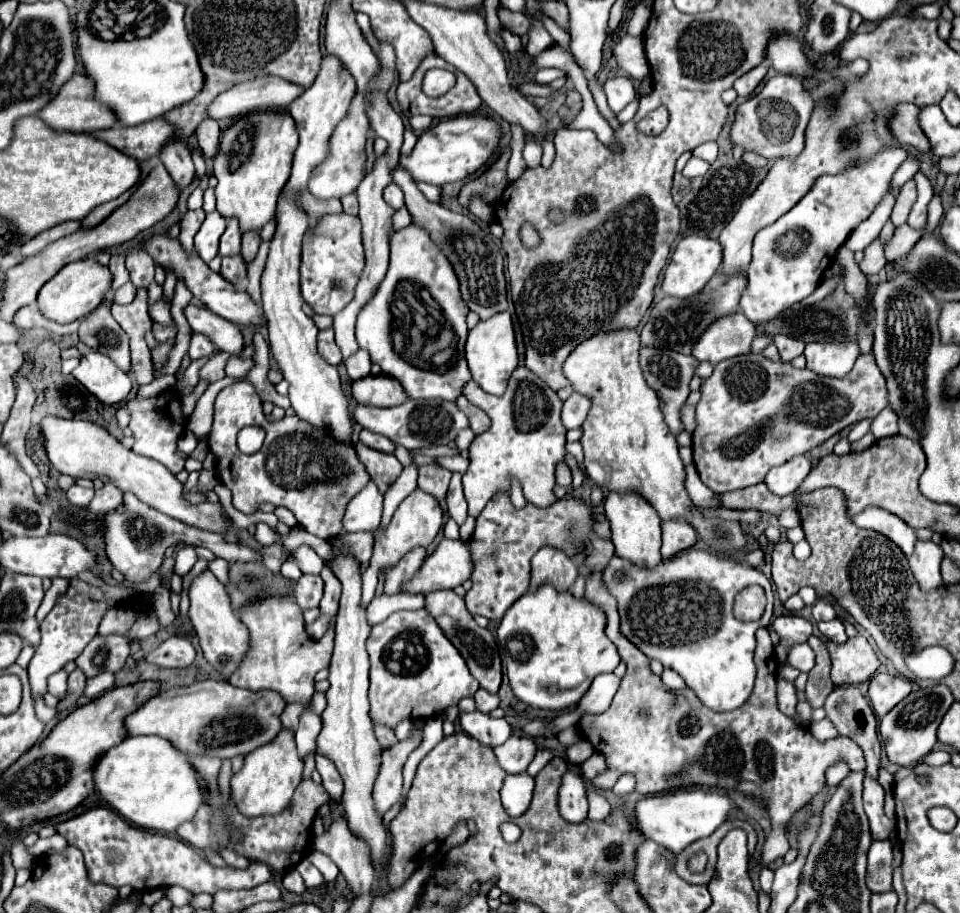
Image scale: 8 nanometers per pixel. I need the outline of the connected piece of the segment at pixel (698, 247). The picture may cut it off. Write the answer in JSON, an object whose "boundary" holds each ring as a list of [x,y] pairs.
{"boundary":[[[691,235],[691,237],[683,237],[679,241],[679,245],[675,247],[673,255],[671,255],[671,261],[665,269],[665,275],[663,275],[663,283],[661,283],[661,289],[665,295],[669,297],[677,297],[677,299],[687,299],[687,297],[693,297],[695,293],[699,293],[707,281],[717,273],[721,265],[721,245],[719,241],[715,239],[705,239],[705,237],[697,237],[697,235]]]}

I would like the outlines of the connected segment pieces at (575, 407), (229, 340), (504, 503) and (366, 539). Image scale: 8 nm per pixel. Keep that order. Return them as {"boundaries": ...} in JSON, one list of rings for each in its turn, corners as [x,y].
{"boundaries":[[[[571,393],[571,397],[563,403],[563,413],[561,413],[565,429],[579,429],[589,413],[589,407],[591,401],[585,395]]],[[[189,303],[183,309],[189,325],[193,331],[207,335],[219,351],[227,351],[231,355],[237,355],[243,349],[243,337],[235,323],[211,313],[205,307],[197,307],[195,303]]],[[[497,493],[477,517],[475,535],[471,537],[475,567],[470,578],[473,587],[465,593],[467,609],[473,615],[483,615],[487,619],[499,621],[505,611],[521,597],[521,593],[529,589],[529,561],[537,549],[555,547],[575,559],[579,551],[591,547],[589,539],[593,535],[593,525],[593,509],[583,499],[567,495],[549,507],[535,507],[527,503],[523,509],[515,509],[509,493]]],[[[345,533],[339,537],[341,545],[349,549],[361,563],[369,562],[373,553],[374,539],[371,533]]]]}

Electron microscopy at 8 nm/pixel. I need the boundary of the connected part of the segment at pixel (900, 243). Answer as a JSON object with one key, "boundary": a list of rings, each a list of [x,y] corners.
{"boundary":[[[907,224],[896,228],[893,239],[885,245],[885,257],[889,261],[895,261],[901,255],[907,255],[920,236],[921,231],[911,228]]]}

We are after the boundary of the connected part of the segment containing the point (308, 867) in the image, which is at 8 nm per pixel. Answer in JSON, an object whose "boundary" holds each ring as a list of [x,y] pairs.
{"boundary":[[[303,859],[303,861],[297,865],[297,871],[301,873],[301,877],[303,877],[303,881],[305,881],[307,889],[311,889],[311,887],[319,887],[319,885],[323,883],[321,873],[311,865],[311,861],[309,861],[309,859]]]}

